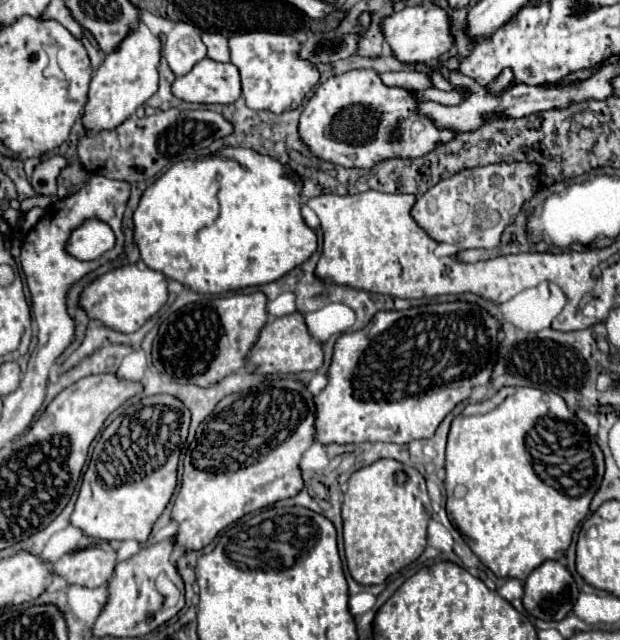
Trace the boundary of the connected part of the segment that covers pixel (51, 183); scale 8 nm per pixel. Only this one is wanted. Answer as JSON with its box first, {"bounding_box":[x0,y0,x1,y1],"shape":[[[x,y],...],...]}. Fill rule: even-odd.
{"bounding_box":[32,155,66,195],"shape":[[[56,155],[34,169],[32,187],[38,195],[56,195],[56,177],[64,169],[64,163],[66,159],[62,155]]]}

